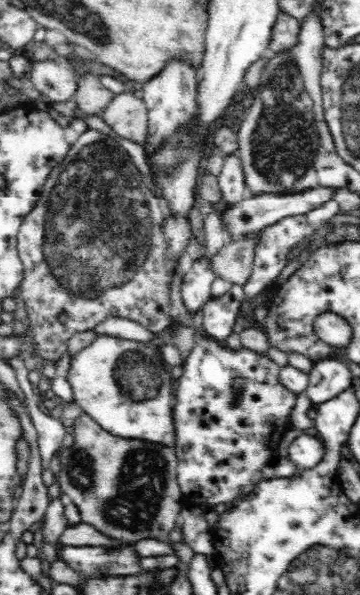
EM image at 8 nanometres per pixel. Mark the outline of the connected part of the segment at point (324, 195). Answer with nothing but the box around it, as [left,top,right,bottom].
[221,189,334,238]

